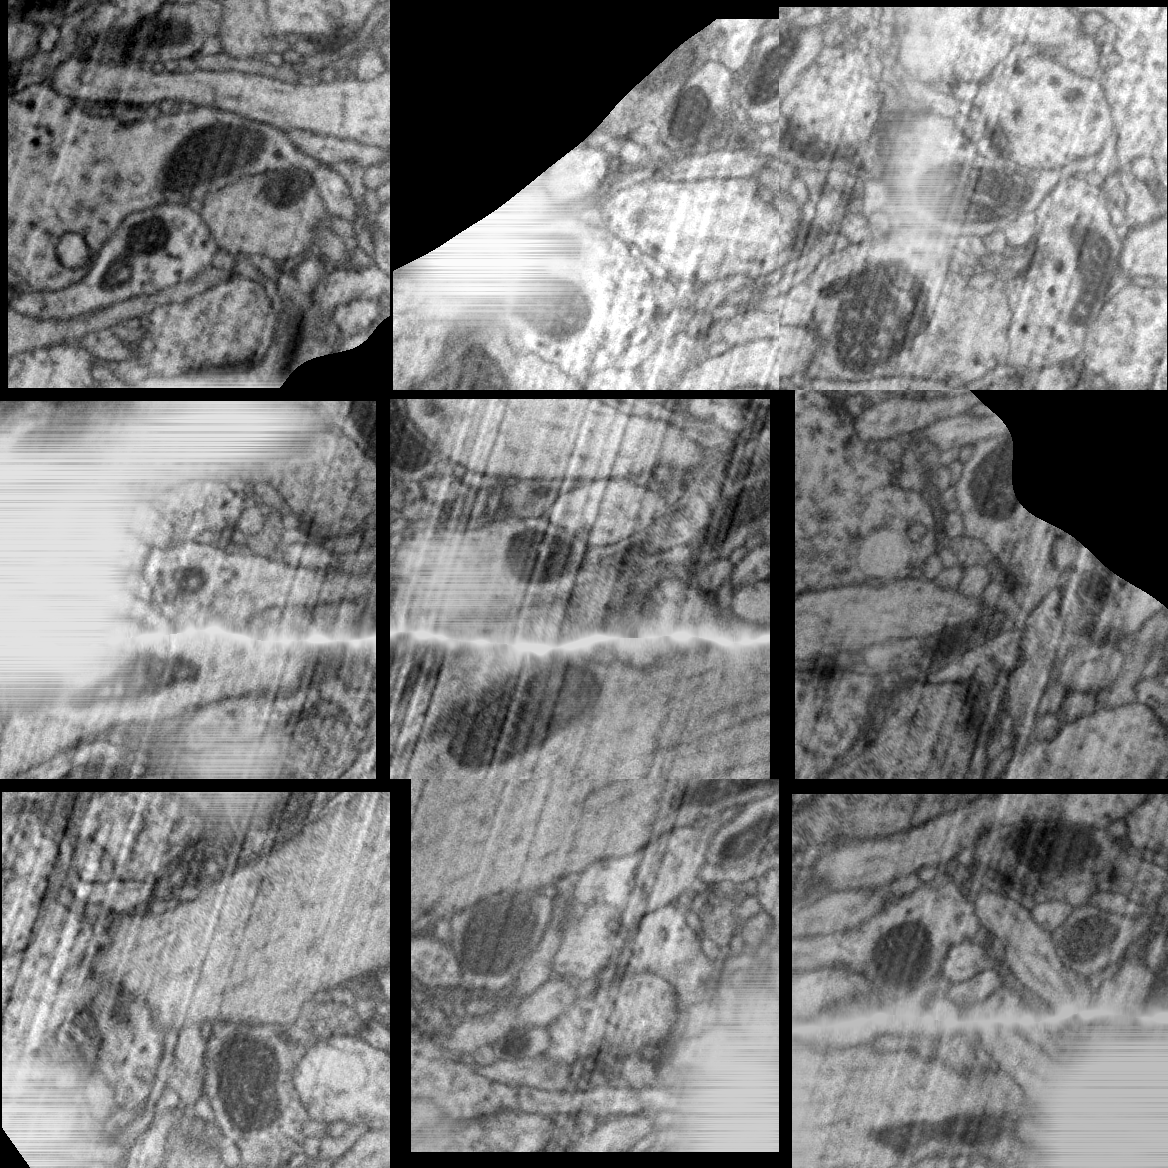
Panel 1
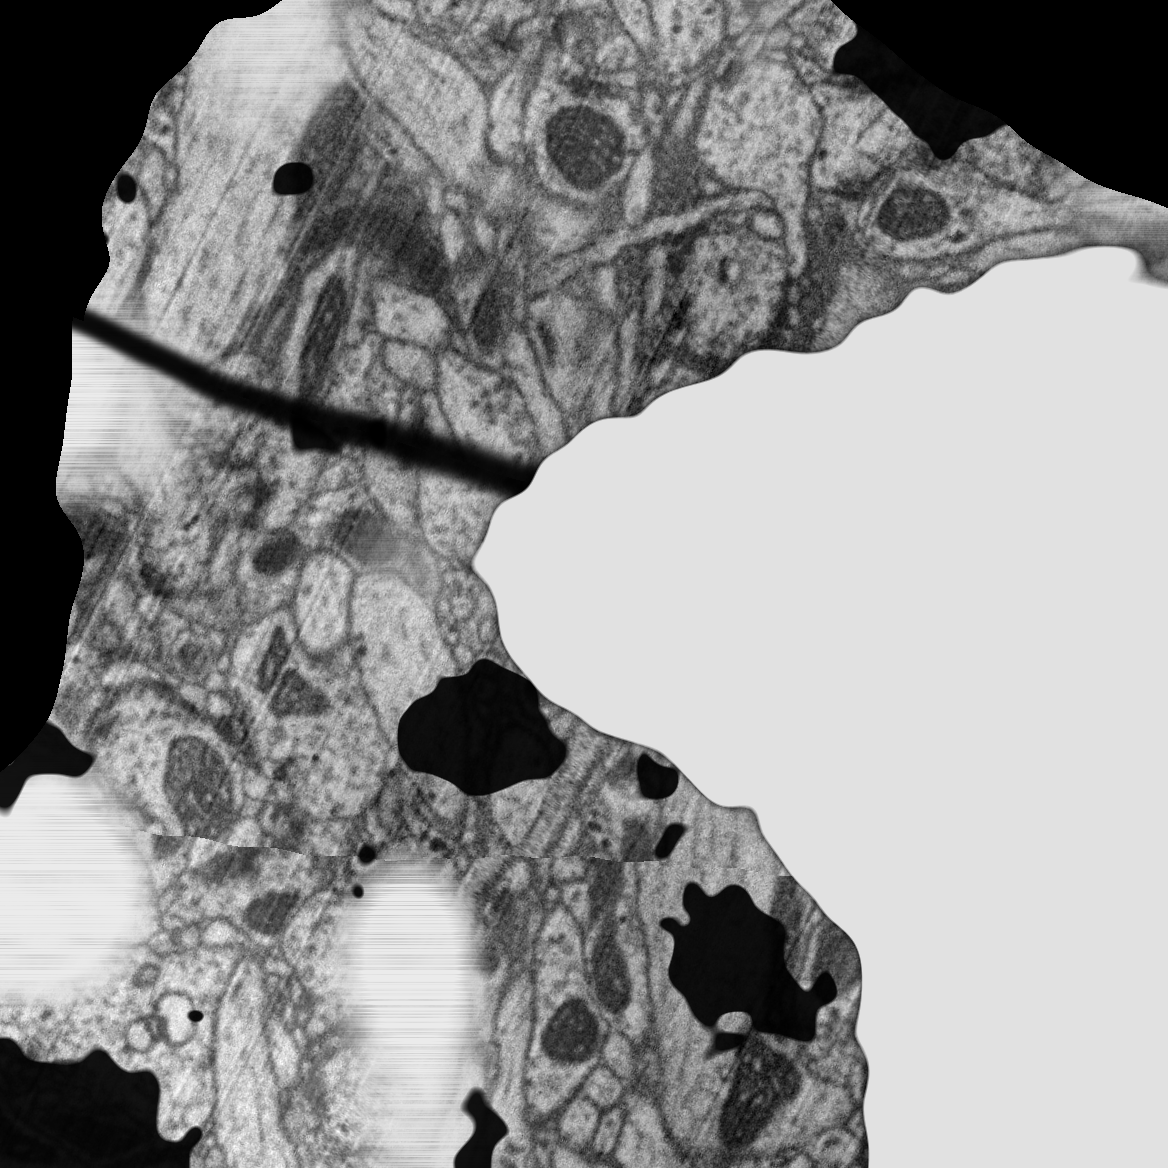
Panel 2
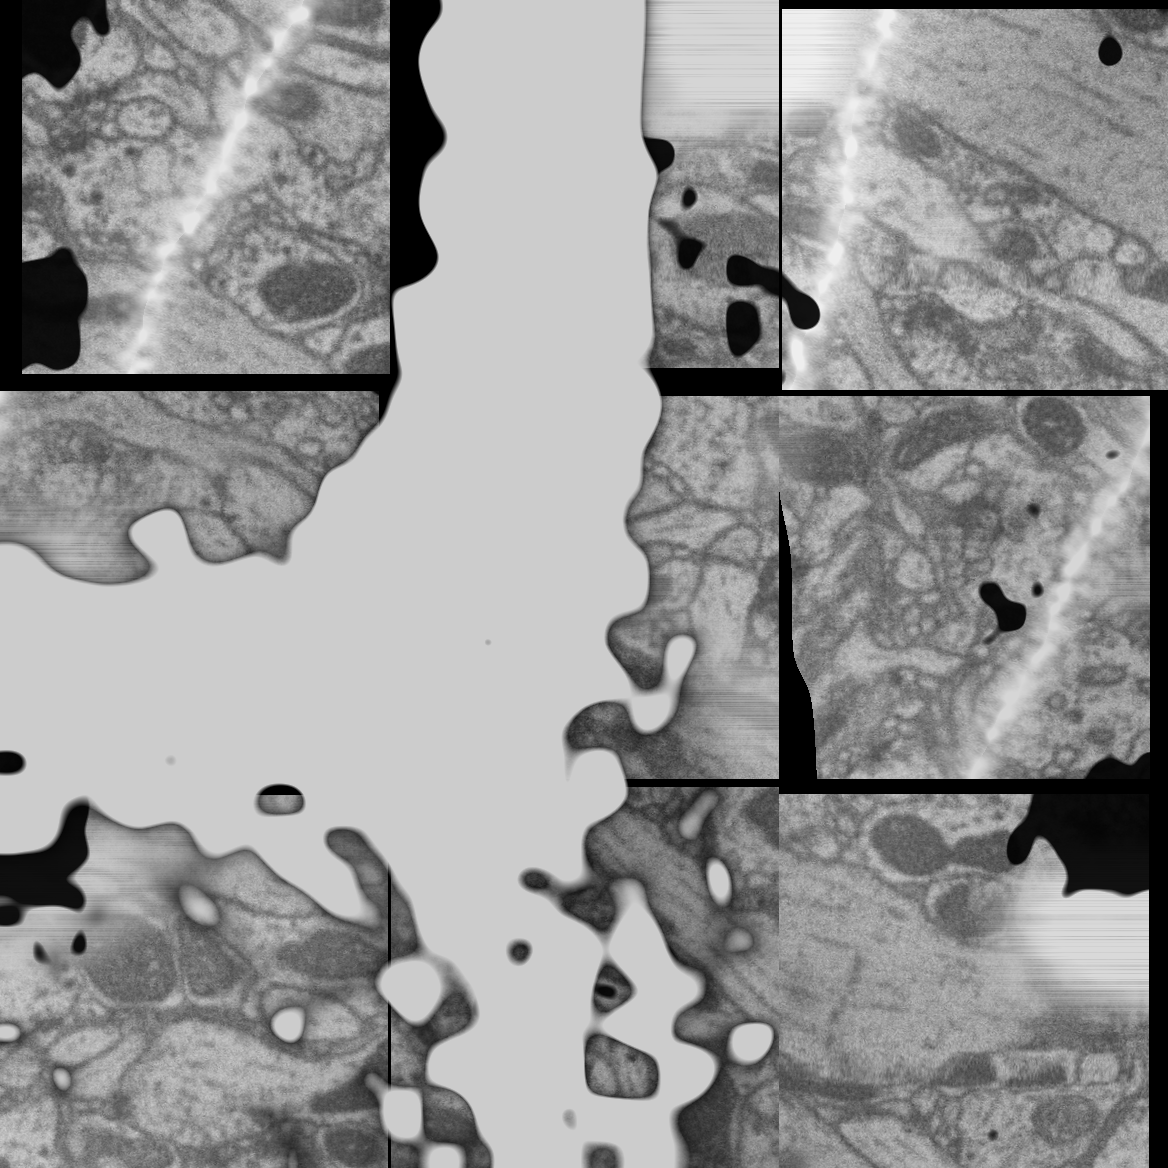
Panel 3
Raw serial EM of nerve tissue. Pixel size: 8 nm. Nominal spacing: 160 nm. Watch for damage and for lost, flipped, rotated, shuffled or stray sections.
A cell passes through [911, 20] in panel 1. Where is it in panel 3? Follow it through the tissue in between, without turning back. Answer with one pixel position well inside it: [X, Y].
[1103, 680]

